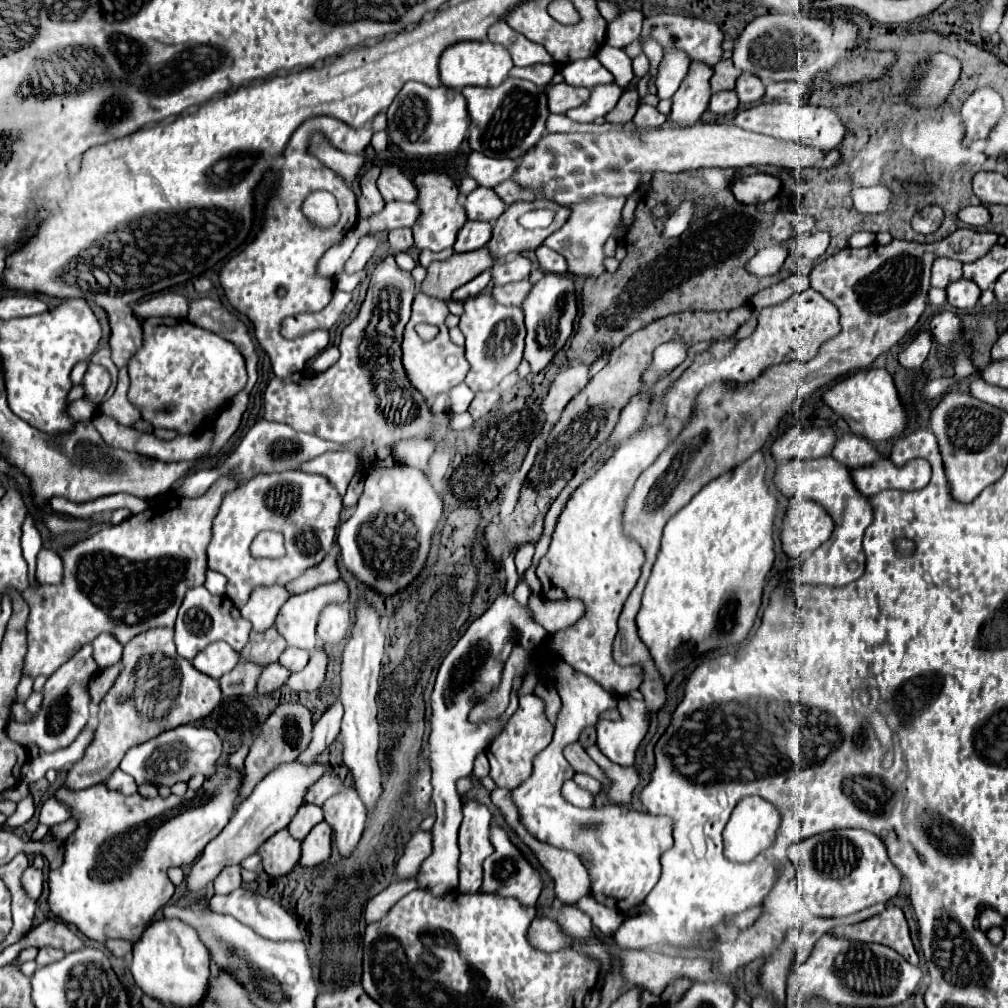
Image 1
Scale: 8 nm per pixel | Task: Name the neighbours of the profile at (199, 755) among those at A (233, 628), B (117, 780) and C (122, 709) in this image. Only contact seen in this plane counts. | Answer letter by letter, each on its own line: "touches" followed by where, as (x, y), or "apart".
A: apart
B: touches (128, 774)
C: touches (148, 740)

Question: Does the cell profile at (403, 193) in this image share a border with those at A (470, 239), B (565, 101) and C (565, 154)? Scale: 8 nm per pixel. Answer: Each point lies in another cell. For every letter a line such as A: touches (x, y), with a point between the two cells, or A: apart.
A: apart
B: apart
C: apart

